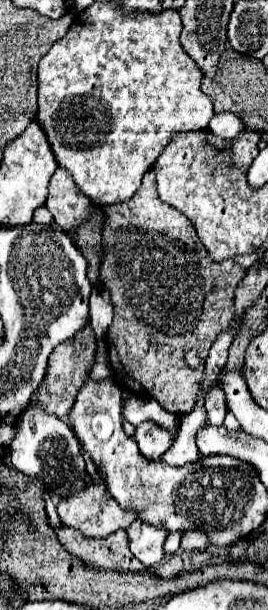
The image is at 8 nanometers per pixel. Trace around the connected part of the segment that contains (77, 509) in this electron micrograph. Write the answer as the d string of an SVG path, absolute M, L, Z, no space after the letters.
M99 471L89 473L87 483L89 483L89 485L87 485L85 493L75 493L75 495L71 495L67 501L61 501L61 503L57 505L57 513L59 513L63 525L69 525L69 527L81 531L81 533L87 535L87 537L107 537L107 535L111 535L111 533L117 531L117 529L127 529L127 527L135 521L135 517L137 517L135 511L121 509L121 507L113 501L113 497L109 497L109 493L107 493L107 489L105 489L105 479L101 477Z

